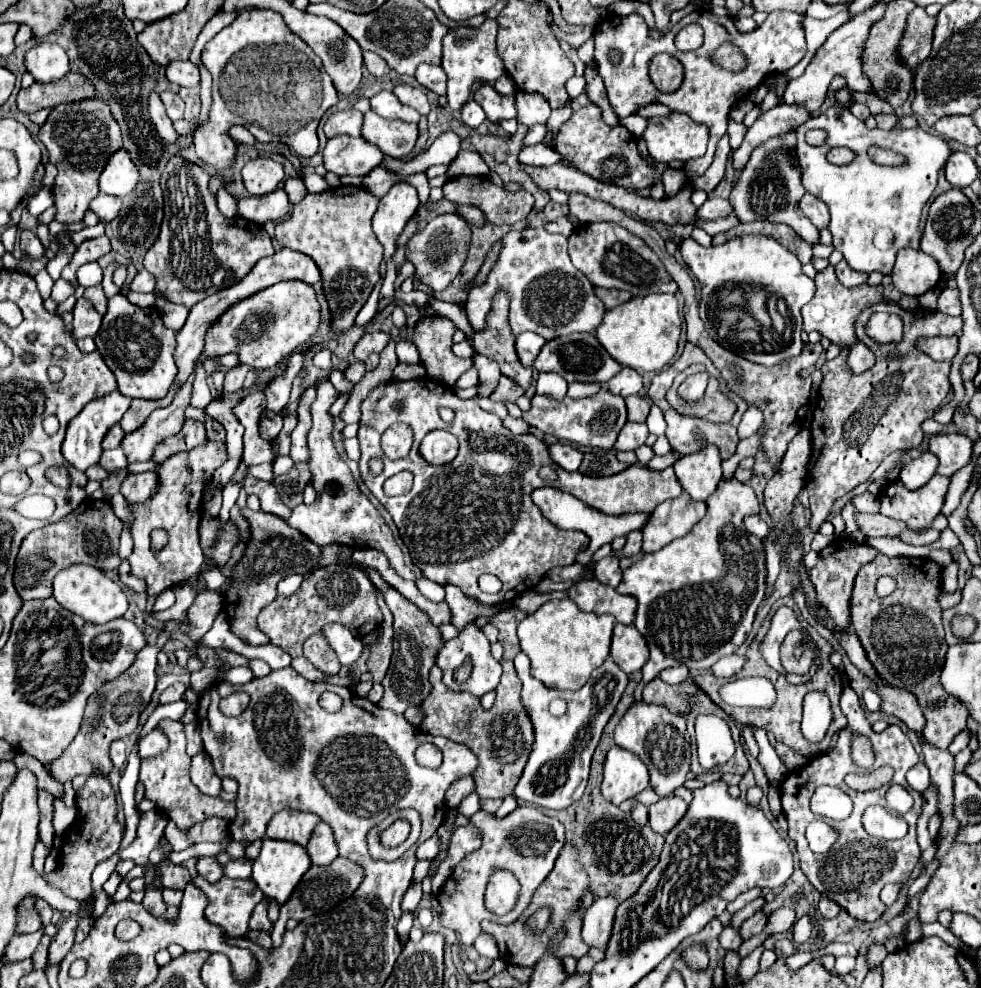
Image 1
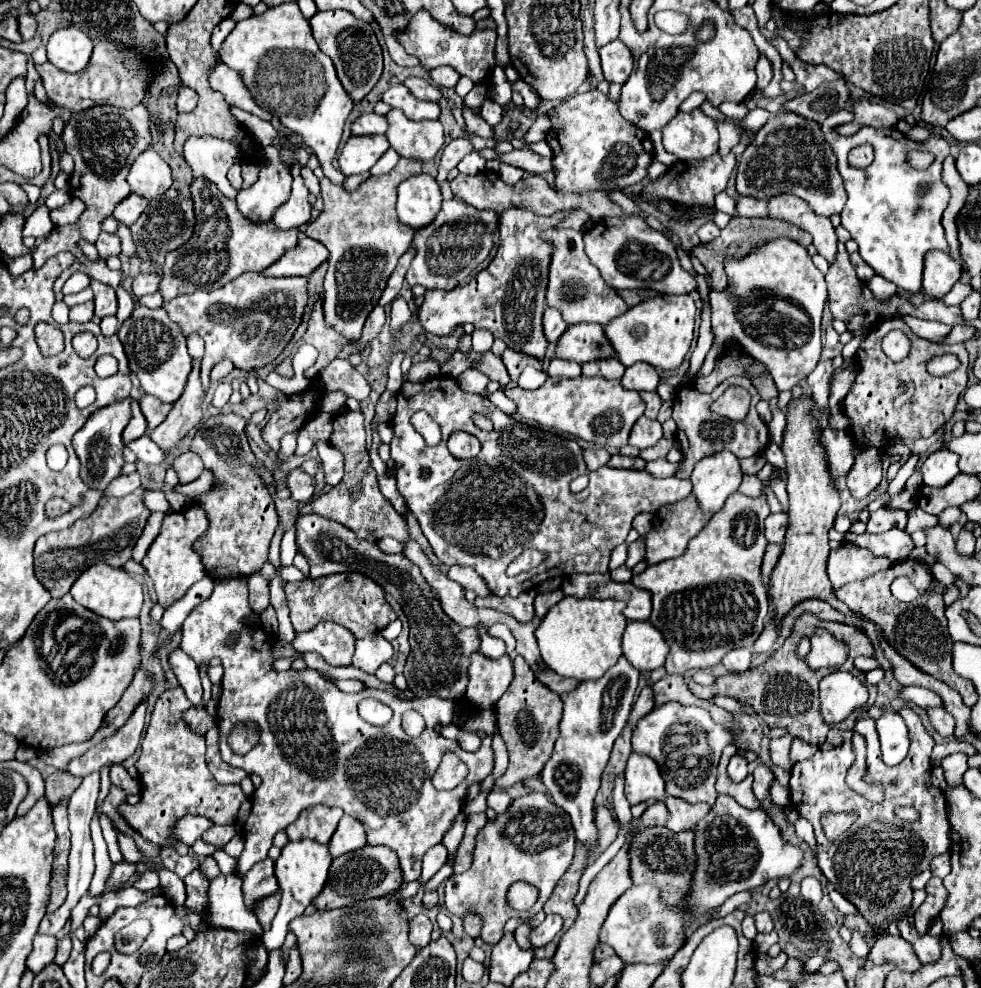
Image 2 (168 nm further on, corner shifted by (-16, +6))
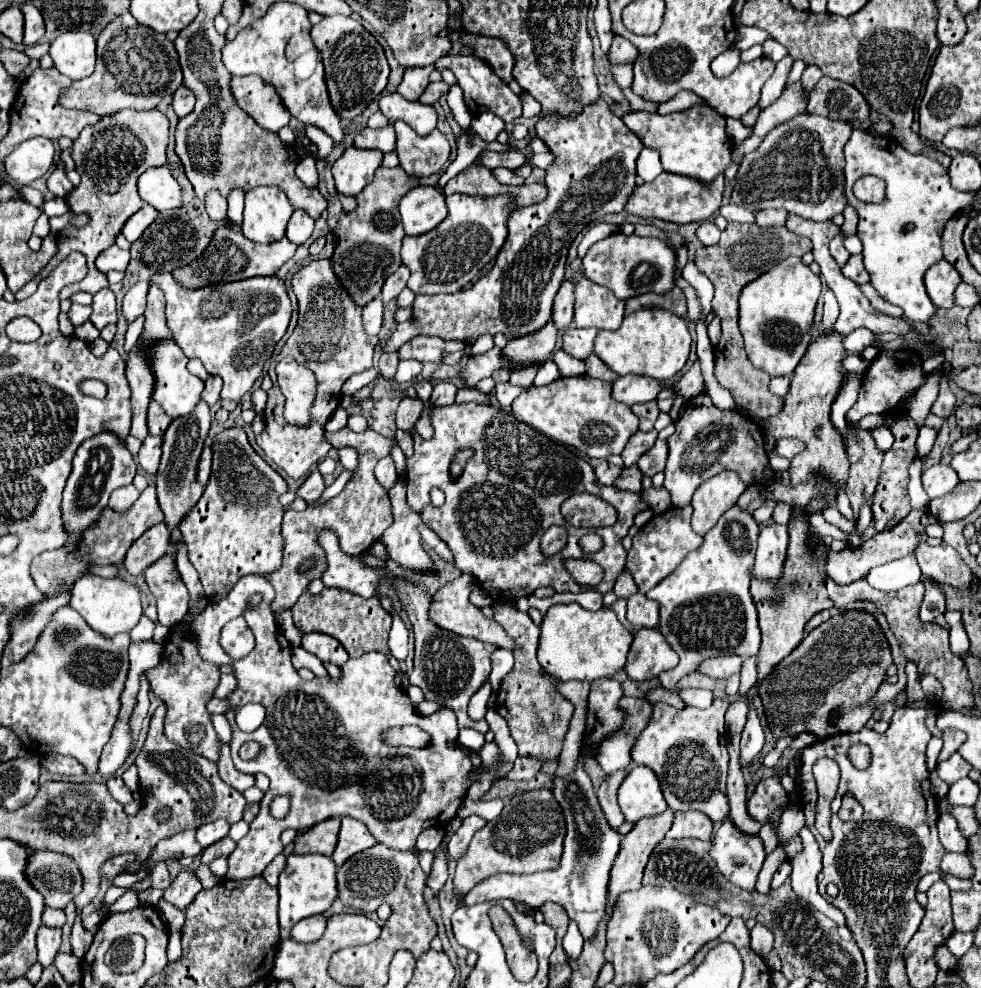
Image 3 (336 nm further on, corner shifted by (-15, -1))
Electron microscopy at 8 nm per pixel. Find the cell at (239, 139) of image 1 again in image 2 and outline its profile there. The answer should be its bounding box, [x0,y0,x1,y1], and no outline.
[210,63,274,121]

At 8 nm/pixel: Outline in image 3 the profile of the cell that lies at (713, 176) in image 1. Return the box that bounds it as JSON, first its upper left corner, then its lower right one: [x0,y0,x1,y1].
[625,172,725,224]

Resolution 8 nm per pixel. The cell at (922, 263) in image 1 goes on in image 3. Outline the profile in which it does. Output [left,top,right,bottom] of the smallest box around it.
[925,260,961,308]

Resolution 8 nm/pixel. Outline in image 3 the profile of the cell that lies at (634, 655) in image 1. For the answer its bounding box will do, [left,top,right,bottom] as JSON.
[623,628,679,682]

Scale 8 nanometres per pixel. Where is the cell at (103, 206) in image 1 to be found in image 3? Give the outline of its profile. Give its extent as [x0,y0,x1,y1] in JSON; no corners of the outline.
[123,204,157,242]

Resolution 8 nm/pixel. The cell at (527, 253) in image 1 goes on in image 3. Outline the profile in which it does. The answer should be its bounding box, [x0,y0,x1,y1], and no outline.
[571,272,625,330]

